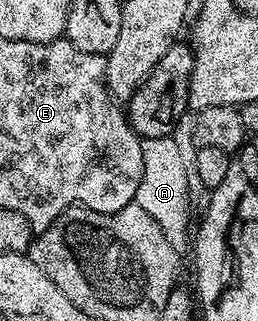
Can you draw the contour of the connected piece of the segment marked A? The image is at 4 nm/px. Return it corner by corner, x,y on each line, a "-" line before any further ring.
169,135
164,137
152,137
151,139
142,139
142,152
144,153
144,173
140,177
140,189
136,189
134,202
164,229
164,237
168,237
168,245
176,249
179,253
187,250
188,240
192,235
192,223
190,227
190,183
192,184
192,175
188,170
188,159
182,156
183,148

